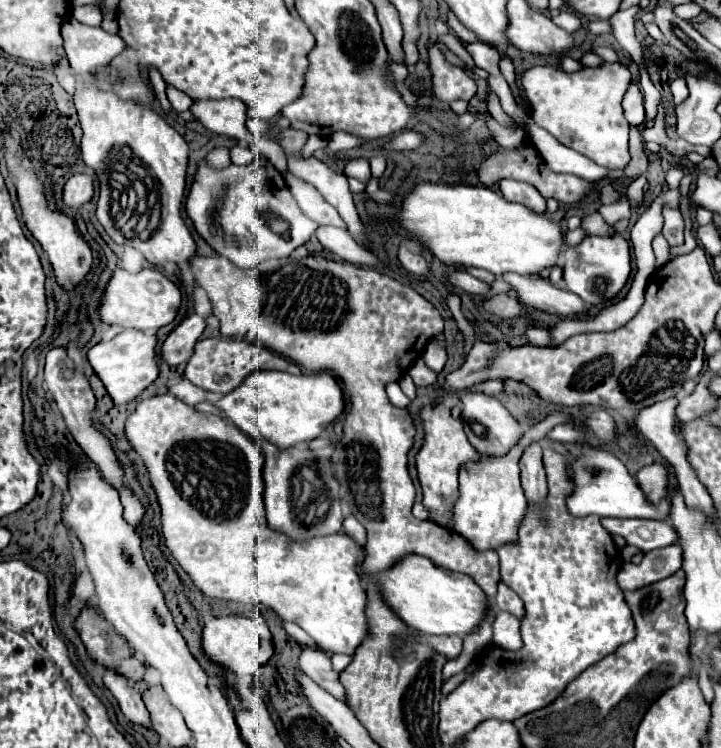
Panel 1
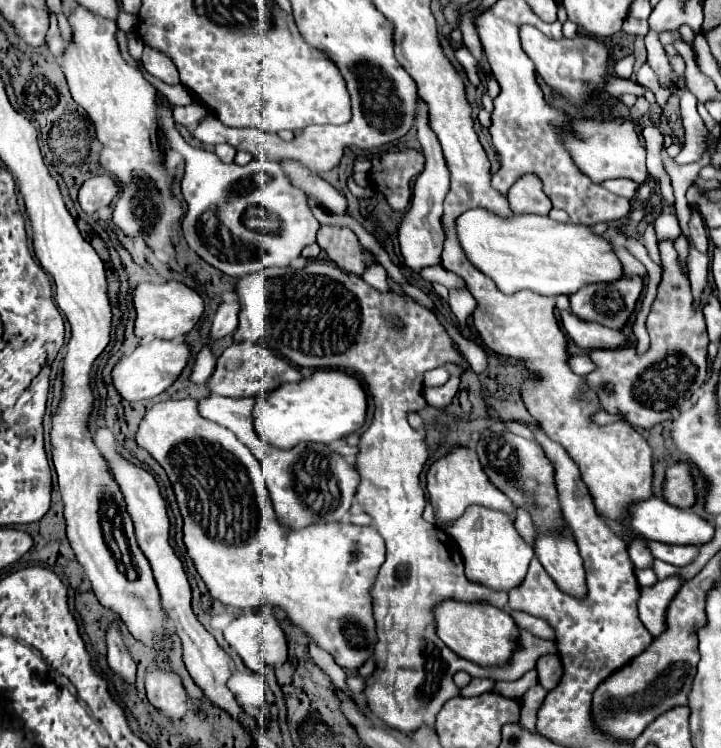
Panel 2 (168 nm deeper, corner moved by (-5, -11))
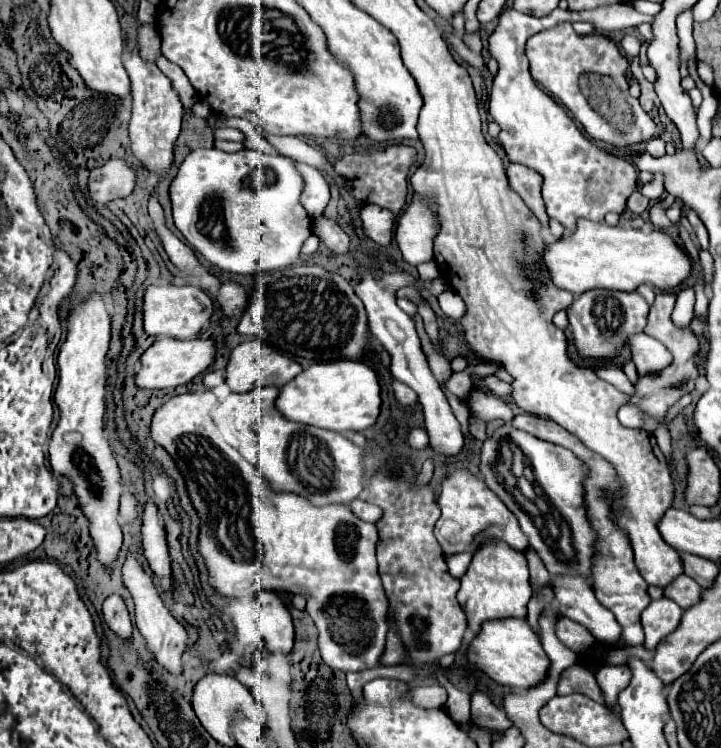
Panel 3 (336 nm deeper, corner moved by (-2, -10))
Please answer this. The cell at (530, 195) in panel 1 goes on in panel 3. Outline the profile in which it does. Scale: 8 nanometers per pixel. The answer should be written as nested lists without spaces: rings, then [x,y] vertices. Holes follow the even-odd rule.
[[[510,164],[506,172],[508,172],[510,186],[516,190],[516,194],[520,194],[520,198],[538,216],[538,220],[542,224],[548,224],[544,200],[540,194],[540,176],[532,170],[528,170],[526,166],[520,166],[520,164]]]

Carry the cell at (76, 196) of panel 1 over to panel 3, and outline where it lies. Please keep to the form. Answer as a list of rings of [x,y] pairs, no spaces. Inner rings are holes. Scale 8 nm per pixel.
[[[120,158],[108,160],[90,174],[90,196],[98,204],[108,204],[116,198],[126,198],[136,186],[136,170]]]

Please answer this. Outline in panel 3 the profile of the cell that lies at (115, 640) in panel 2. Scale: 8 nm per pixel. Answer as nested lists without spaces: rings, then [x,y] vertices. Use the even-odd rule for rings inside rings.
[[[112,594],[112,596],[108,596],[104,600],[102,614],[104,614],[104,622],[110,626],[112,632],[116,632],[122,638],[130,638],[132,620],[130,620],[128,608],[126,608],[126,604],[124,604],[120,594]]]

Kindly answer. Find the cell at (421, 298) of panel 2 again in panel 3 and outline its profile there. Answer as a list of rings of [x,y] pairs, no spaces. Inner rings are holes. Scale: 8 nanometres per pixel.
[[[495,375],[486,376],[483,378],[486,386],[496,396],[510,396],[512,387],[510,384],[500,380]]]

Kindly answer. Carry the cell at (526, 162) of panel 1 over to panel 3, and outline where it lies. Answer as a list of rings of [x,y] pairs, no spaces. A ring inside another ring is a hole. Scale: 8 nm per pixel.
[[[608,4],[580,12],[556,8],[542,18],[510,8],[500,16],[498,28],[488,40],[490,54],[498,60],[498,74],[494,78],[488,108],[494,122],[498,122],[502,128],[498,140],[510,162],[524,164],[542,176],[542,198],[546,212],[550,218],[558,220],[566,232],[574,232],[580,218],[604,222],[608,212],[624,212],[628,198],[634,192],[640,192],[636,170],[626,160],[604,152],[590,138],[586,138],[574,120],[564,112],[564,108],[558,106],[544,90],[540,90],[530,76],[528,58],[524,54],[526,40],[540,30],[576,20],[594,22],[598,30],[628,30],[644,22],[652,24],[654,16],[644,16],[626,4]]]

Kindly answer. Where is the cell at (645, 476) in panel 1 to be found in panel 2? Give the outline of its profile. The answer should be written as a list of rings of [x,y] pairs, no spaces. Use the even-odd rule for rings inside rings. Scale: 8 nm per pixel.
[[[677,463],[665,471],[663,497],[667,503],[679,509],[687,509],[695,503],[695,491],[687,463]]]

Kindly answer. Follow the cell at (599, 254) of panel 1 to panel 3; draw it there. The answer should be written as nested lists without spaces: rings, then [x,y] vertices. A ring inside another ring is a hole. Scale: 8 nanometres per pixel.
[[[590,290],[588,294],[578,296],[568,308],[568,320],[572,328],[574,346],[580,358],[584,360],[612,360],[622,354],[626,340],[632,334],[644,330],[648,318],[646,300],[636,294],[624,294],[616,290]]]

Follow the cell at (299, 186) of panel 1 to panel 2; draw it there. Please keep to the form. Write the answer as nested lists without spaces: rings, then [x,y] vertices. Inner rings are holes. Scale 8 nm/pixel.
[[[373,259],[373,263],[369,263],[361,275],[369,285],[375,285],[379,291],[387,291],[389,289],[389,283],[387,283],[387,271],[385,267]]]

